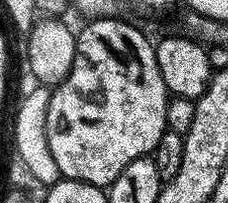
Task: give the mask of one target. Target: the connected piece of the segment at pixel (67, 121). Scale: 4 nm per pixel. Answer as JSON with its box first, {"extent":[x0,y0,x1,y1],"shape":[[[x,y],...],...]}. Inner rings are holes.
{"extent":[47,16,169,187],"shape":[[[118,16],[96,17],[88,20],[86,22],[87,26],[83,30],[81,28],[78,30],[75,39],[73,67],[62,83],[51,89],[47,115],[49,149],[53,153],[53,160],[59,168],[60,178],[68,181],[80,181],[81,183],[89,183],[90,185],[109,187],[113,183],[113,179],[117,179],[117,175],[121,175],[121,171],[125,171],[125,167],[129,167],[129,163],[133,163],[133,159],[146,157],[154,153],[157,143],[161,139],[161,135],[168,132],[165,111],[167,110],[169,94],[165,87],[165,79],[161,79],[161,67],[157,67],[157,55],[155,54],[152,38],[147,38],[137,26],[130,25],[127,21],[119,20],[120,18]]]}

